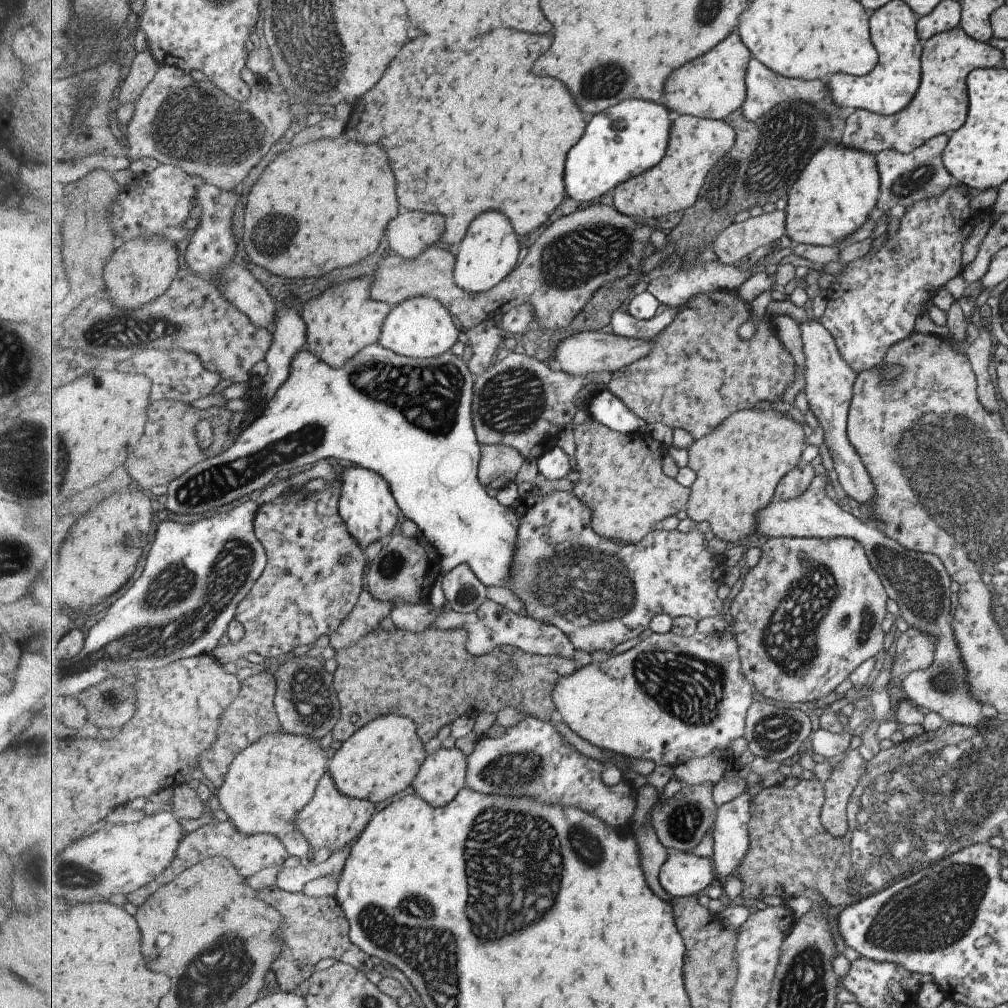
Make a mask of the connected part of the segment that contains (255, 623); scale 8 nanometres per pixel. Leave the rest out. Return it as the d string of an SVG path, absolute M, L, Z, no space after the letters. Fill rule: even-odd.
M334 482L331 488L323 491L304 492L289 491L287 494L261 506L256 520L258 538L269 554L269 565L260 577L257 585L246 597L238 609L237 619L245 626L245 635L240 642L218 644L211 652L220 664L239 662L249 652L257 652L265 659L289 654L294 648L304 644L314 644L324 636L334 634L338 626L348 618L348 614L356 608L362 590L367 588L368 560L365 549L359 545L357 538L351 533L346 519L341 513L343 486ZM350 554L351 561L344 566L342 556Z

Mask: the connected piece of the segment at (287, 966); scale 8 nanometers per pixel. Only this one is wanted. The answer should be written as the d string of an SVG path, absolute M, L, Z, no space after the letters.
M278 885L260 890L260 892L262 899L281 910L287 918L280 930L280 937L283 938L285 947L273 966L282 990L294 991L308 978L312 979L312 976L316 974L316 966L324 958L337 958L341 962L357 966L366 973L374 968L374 958L368 960L368 953L351 939L351 922L345 907L336 896L308 896L303 891L293 893Z

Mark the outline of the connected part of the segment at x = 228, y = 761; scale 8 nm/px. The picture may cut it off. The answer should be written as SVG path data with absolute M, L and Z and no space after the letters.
M258 668L256 675L243 680L242 690L236 702L225 710L225 714L221 718L217 743L210 749L210 752L202 755L202 765L198 767L219 789L224 786L234 761L244 750L248 749L259 738L283 729L277 709L278 691L279 680L277 675L260 668Z

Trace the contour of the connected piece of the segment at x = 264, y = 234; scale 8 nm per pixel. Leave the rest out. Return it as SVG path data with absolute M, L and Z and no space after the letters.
M324 138L300 148L284 152L268 166L262 180L256 184L248 215L244 215L244 234L240 248L250 248L252 260L274 274L288 278L324 276L336 268L352 266L374 254L394 218L400 216L396 174L388 152L378 144L364 144L342 138Z

